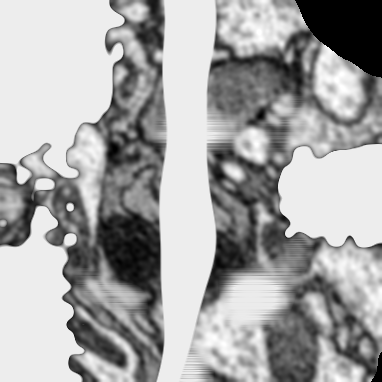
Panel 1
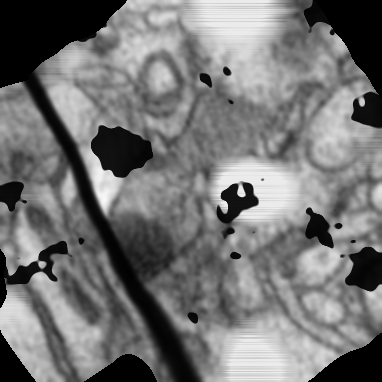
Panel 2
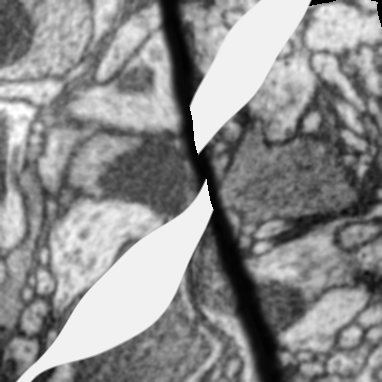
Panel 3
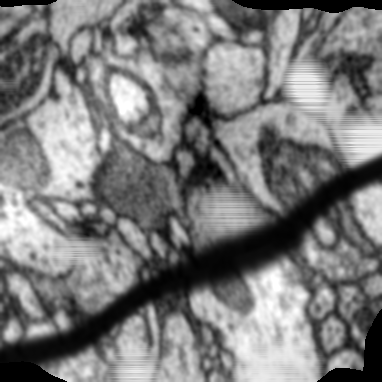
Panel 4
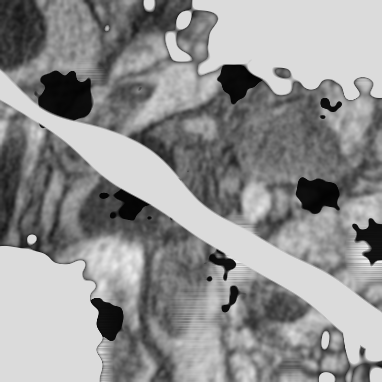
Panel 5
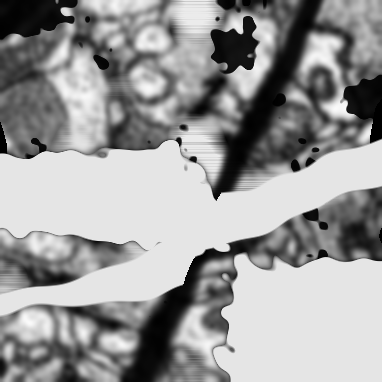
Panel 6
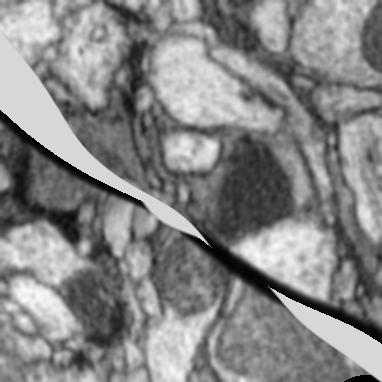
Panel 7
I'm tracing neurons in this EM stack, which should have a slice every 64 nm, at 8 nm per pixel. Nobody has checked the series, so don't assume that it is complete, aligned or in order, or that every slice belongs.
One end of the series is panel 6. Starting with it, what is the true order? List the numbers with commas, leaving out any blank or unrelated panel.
6, 4, 2, 1, 5, 3, 7

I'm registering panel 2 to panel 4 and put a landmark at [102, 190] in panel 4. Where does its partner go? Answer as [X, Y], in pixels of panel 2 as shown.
[246, 122]

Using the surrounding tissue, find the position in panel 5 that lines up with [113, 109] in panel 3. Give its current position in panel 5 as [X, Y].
[112, 114]

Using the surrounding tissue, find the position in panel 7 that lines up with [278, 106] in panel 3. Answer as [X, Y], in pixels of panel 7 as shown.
[103, 84]

